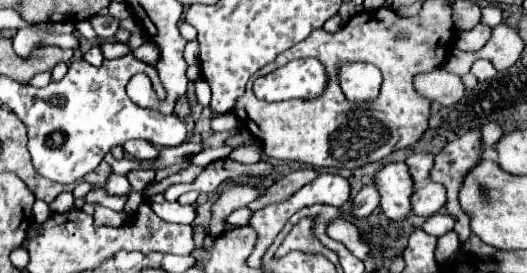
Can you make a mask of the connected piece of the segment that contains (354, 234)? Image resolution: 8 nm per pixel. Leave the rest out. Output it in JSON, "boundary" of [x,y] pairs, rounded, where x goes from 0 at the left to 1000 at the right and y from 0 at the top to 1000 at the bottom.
{"boundary":[[[653,799],[634,806],[622,828],[622,864],[660,901],[662,919],[674,938],[702,938],[706,930],[706,916],[694,901],[694,886],[683,886],[679,835],[664,806],[653,806]]]}

